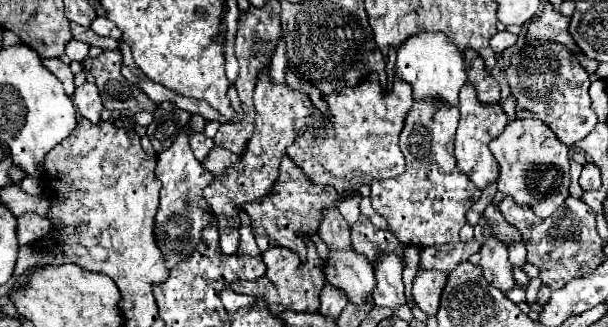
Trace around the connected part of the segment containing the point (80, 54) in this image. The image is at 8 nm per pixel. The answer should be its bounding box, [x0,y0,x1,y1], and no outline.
[65,40,89,62]

